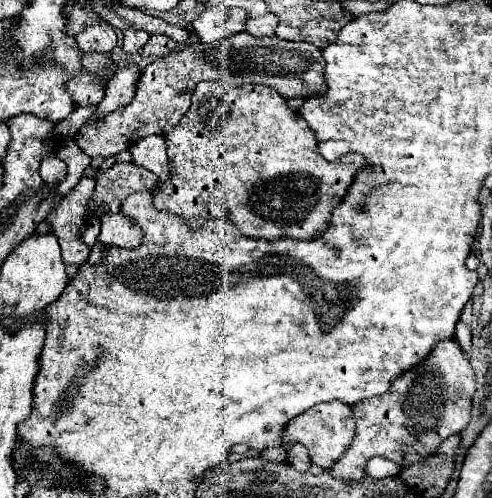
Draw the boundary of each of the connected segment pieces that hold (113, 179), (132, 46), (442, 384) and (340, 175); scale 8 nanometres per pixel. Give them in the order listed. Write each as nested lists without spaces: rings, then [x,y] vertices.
[[[133,162],[115,164],[105,174],[97,176],[97,186],[95,186],[95,194],[91,198],[89,210],[95,212],[99,202],[107,202],[109,210],[117,212],[123,198],[139,190],[153,190],[155,184],[157,184],[155,174],[135,166]]]
[[[133,28],[125,30],[125,32],[123,32],[123,52],[125,52],[127,56],[137,54],[139,48],[147,42],[147,38],[149,38],[149,34],[143,32],[143,30],[133,30]]]
[[[455,340],[439,342],[435,346],[435,350],[429,354],[427,362],[423,362],[417,368],[409,370],[407,374],[399,376],[391,384],[391,390],[387,394],[361,400],[359,404],[353,406],[355,424],[357,424],[355,438],[353,438],[353,444],[349,446],[349,450],[343,452],[339,462],[329,468],[331,476],[339,478],[341,482],[361,482],[367,478],[367,462],[375,456],[387,458],[405,468],[425,462],[425,458],[429,458],[433,454],[433,450],[439,448],[445,438],[459,434],[467,428],[467,422],[471,416],[473,394],[475,394],[475,374],[471,370],[471,364],[467,362],[465,354],[461,352],[459,344]]]
[[[205,80],[199,82],[193,90],[193,98],[191,98],[191,106],[187,110],[187,124],[177,124],[175,130],[171,130],[165,136],[167,142],[167,156],[169,156],[169,182],[163,184],[155,194],[155,206],[157,208],[165,208],[171,214],[183,218],[191,228],[199,228],[203,226],[205,220],[211,218],[227,218],[231,220],[237,230],[247,236],[247,238],[265,238],[269,242],[279,240],[279,238],[295,238],[295,240],[311,240],[311,238],[321,238],[323,230],[327,230],[329,226],[329,218],[331,212],[335,210],[335,206],[339,206],[339,202],[343,202],[347,190],[351,188],[351,182],[355,182],[355,178],[359,176],[359,170],[367,170],[367,160],[361,154],[345,154],[343,158],[335,160],[335,162],[327,162],[325,158],[321,158],[321,154],[315,150],[315,142],[313,142],[313,132],[309,130],[307,122],[293,112],[285,98],[275,92],[275,88],[271,86],[263,86],[263,84],[241,84],[241,86],[225,86],[219,80]]]

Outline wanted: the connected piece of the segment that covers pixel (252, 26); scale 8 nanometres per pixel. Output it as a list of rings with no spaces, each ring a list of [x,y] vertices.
[[[265,14],[259,18],[247,20],[247,32],[253,36],[271,36],[271,34],[275,34],[277,24],[279,24],[279,20],[275,18],[275,14]]]

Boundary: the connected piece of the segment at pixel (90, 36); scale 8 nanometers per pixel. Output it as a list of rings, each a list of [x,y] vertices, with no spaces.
[[[99,22],[89,30],[83,30],[79,36],[75,36],[75,40],[83,52],[109,52],[117,44],[117,36],[107,22]]]

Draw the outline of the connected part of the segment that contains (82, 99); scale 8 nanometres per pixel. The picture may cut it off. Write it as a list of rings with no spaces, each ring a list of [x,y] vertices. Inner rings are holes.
[[[79,74],[67,82],[67,94],[71,94],[75,106],[95,106],[105,96],[105,90],[99,86],[97,78]]]

